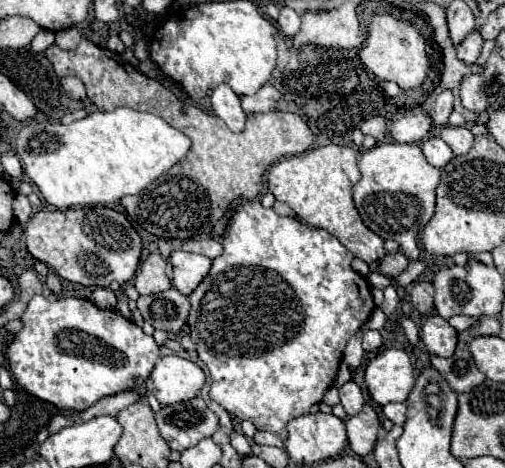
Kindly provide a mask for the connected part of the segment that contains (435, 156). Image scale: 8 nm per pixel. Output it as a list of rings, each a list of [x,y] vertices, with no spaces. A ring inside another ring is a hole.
[[[430,137],[426,141],[420,143],[426,159],[430,161],[430,165],[434,167],[446,167],[450,163],[450,159],[454,157],[452,149],[440,139],[440,137]]]

